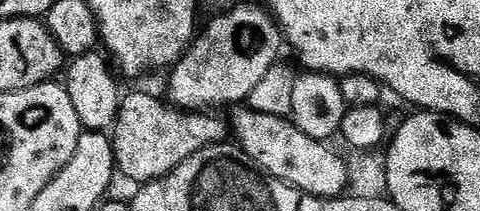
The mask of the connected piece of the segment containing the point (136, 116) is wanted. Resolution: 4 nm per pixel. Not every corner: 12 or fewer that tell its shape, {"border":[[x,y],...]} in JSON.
{"border":[[121,96],[113,163],[137,186],[226,143],[228,123]]}

